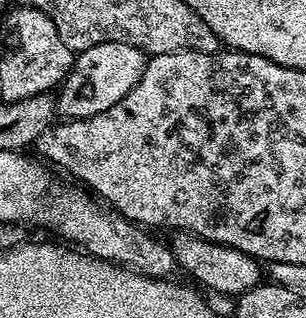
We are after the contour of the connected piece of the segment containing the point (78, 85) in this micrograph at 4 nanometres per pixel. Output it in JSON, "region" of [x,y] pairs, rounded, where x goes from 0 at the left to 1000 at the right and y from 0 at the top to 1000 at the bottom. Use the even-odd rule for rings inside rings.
{"region":[[[346,129],[291,148],[242,182],[232,226],[206,258],[186,299],[190,352],[209,355],[219,374],[281,374],[304,362],[330,362],[330,349],[356,349],[441,264],[467,245],[487,179],[464,154],[392,129]]]}

